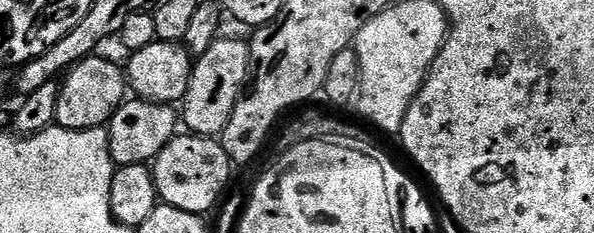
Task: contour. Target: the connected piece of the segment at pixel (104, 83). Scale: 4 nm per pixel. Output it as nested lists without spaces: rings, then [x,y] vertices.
[[[90,57],[69,68],[60,80],[56,126],[72,131],[90,131],[105,127],[127,99],[127,75],[109,59]]]

